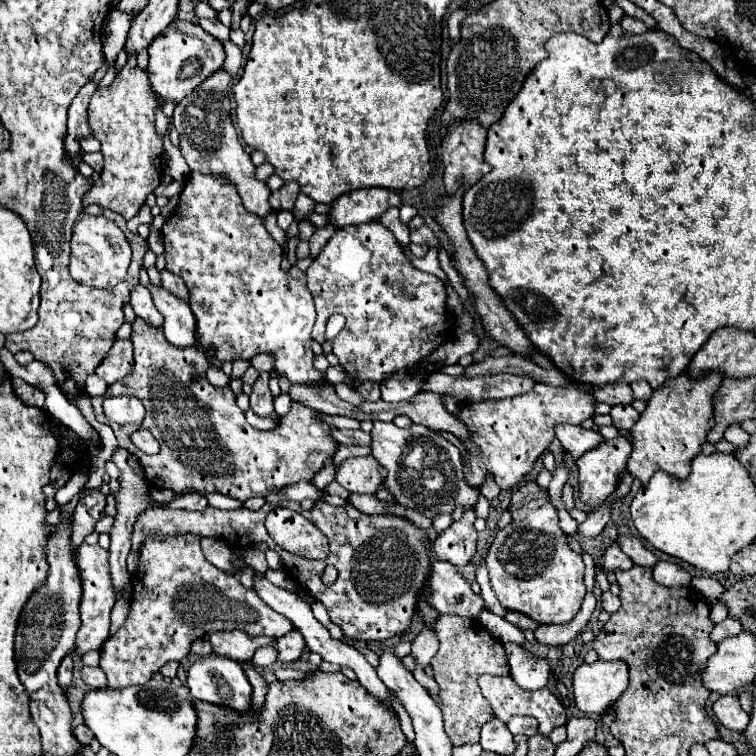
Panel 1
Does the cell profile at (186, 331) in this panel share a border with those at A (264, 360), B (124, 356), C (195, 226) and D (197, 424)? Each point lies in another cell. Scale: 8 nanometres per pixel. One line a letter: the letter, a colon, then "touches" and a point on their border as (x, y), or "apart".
A: apart
B: apart
C: touches (195, 322)
D: touches (174, 344)

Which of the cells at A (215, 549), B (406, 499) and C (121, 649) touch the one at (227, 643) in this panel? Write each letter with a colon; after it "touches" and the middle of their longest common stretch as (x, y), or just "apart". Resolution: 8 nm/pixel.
A: apart
B: apart
C: touches (243, 632)

